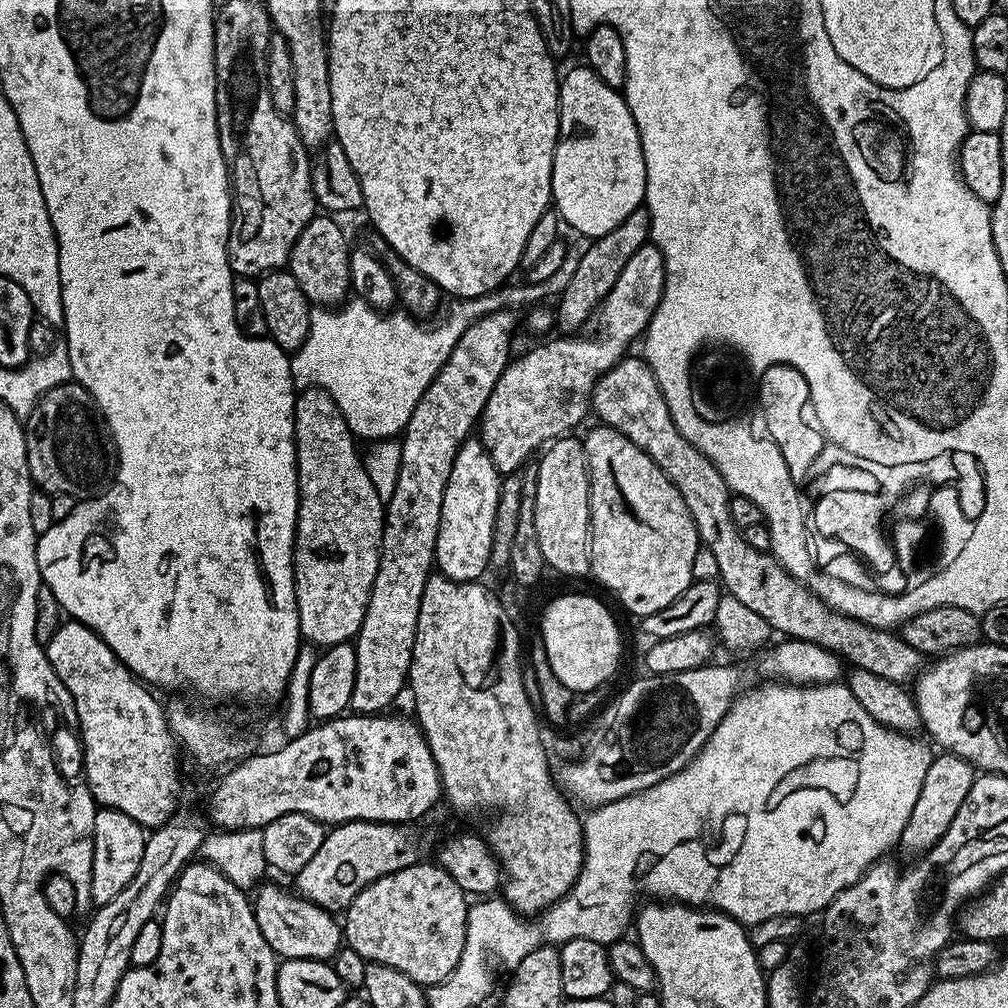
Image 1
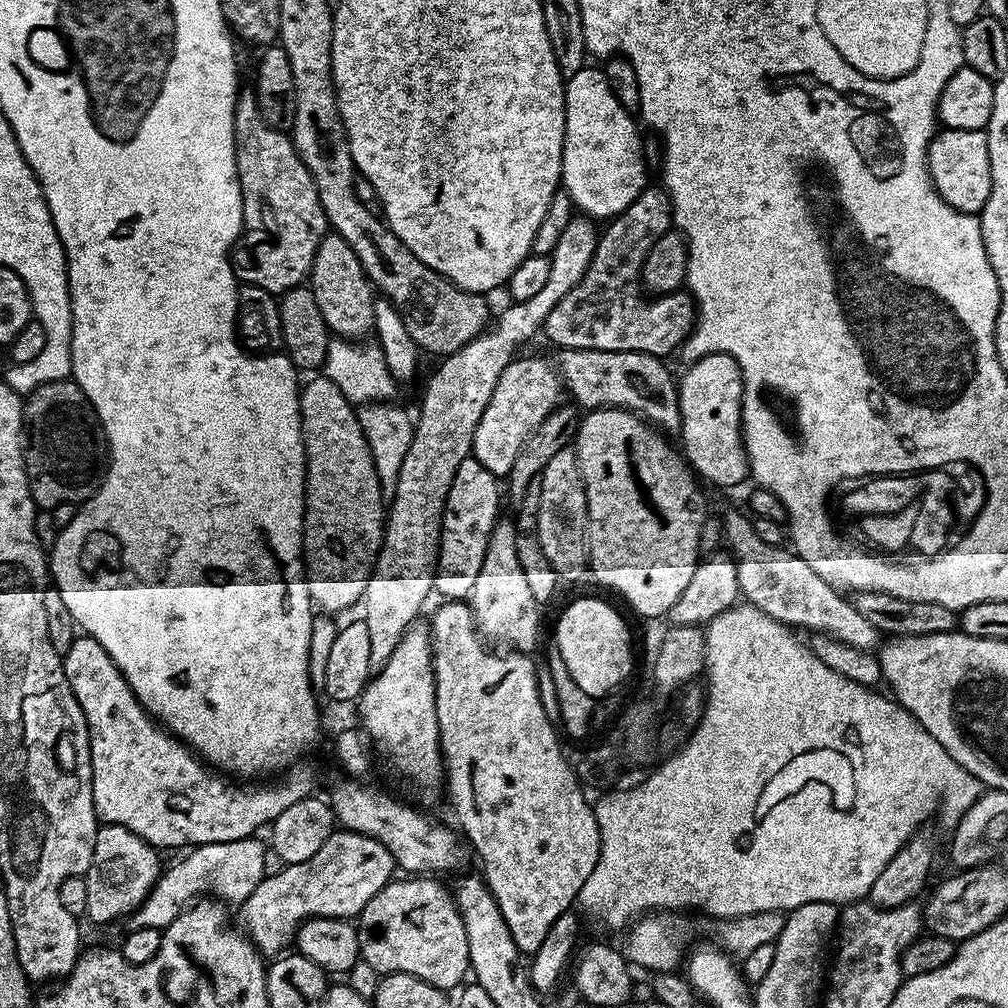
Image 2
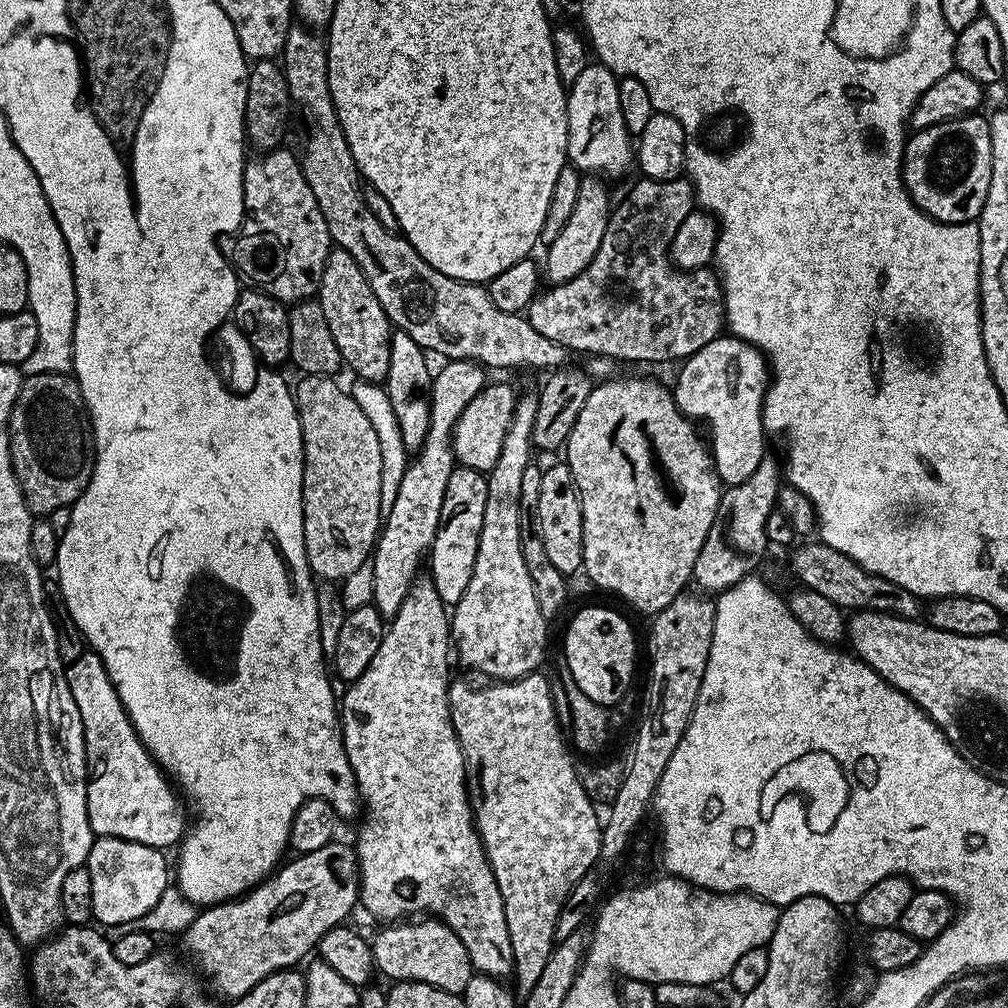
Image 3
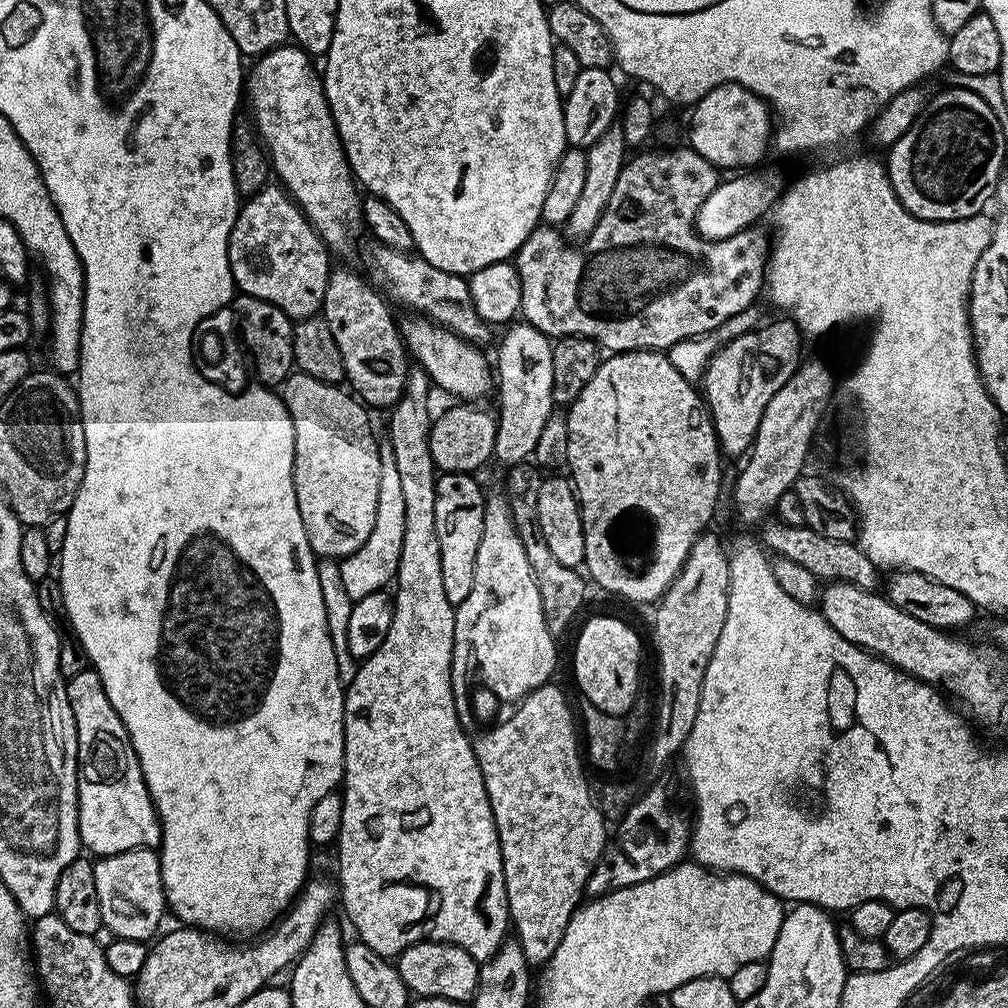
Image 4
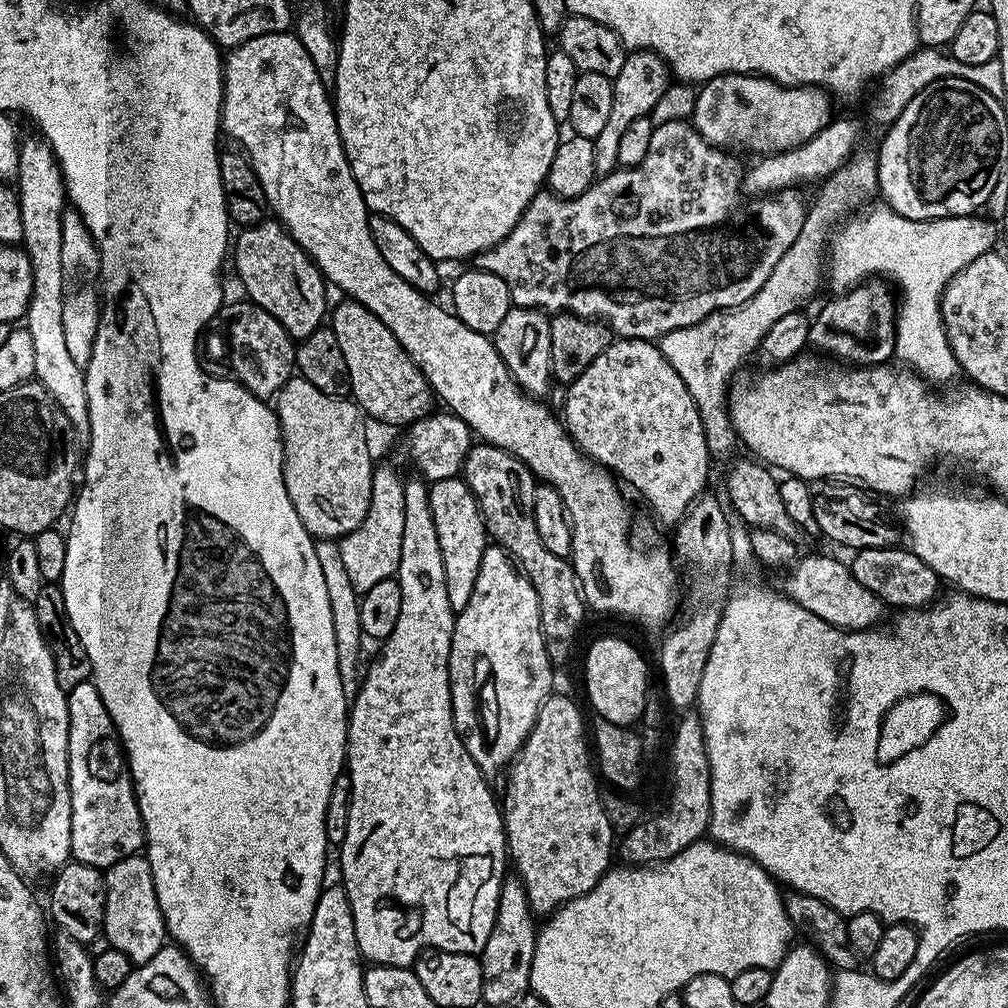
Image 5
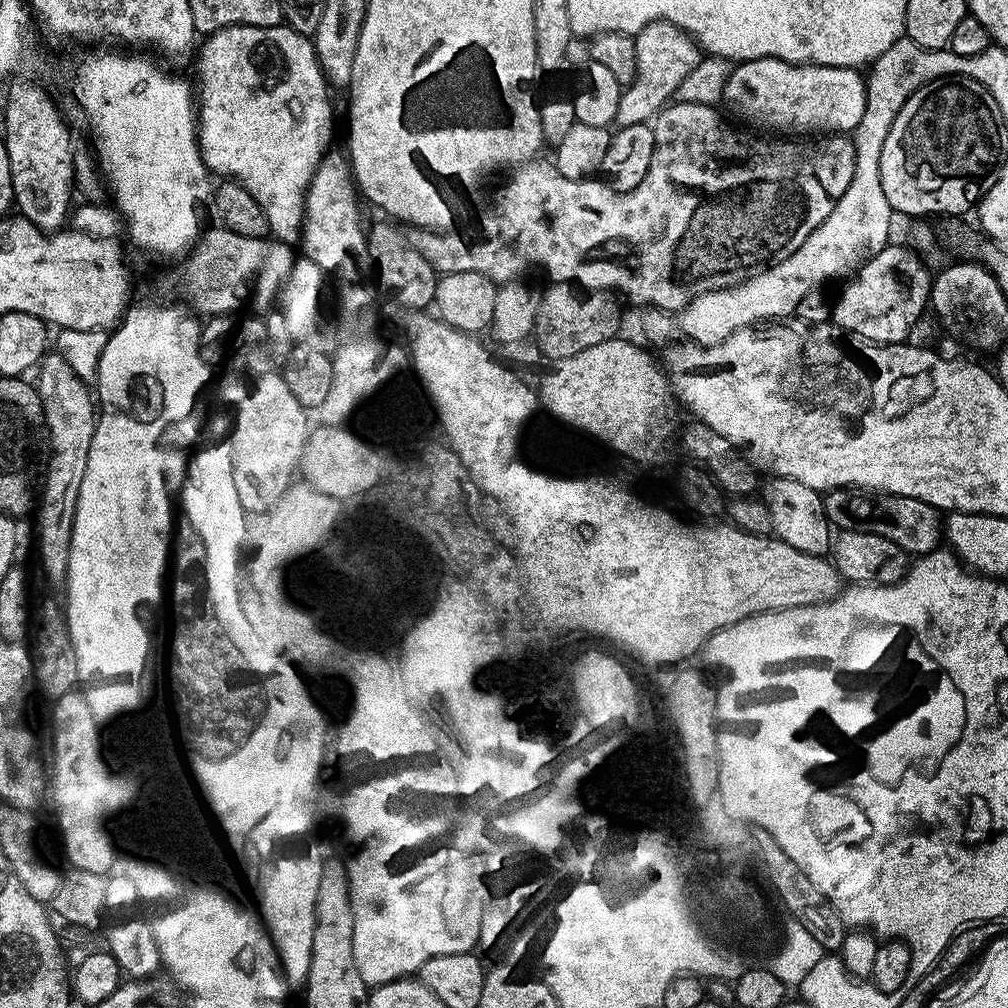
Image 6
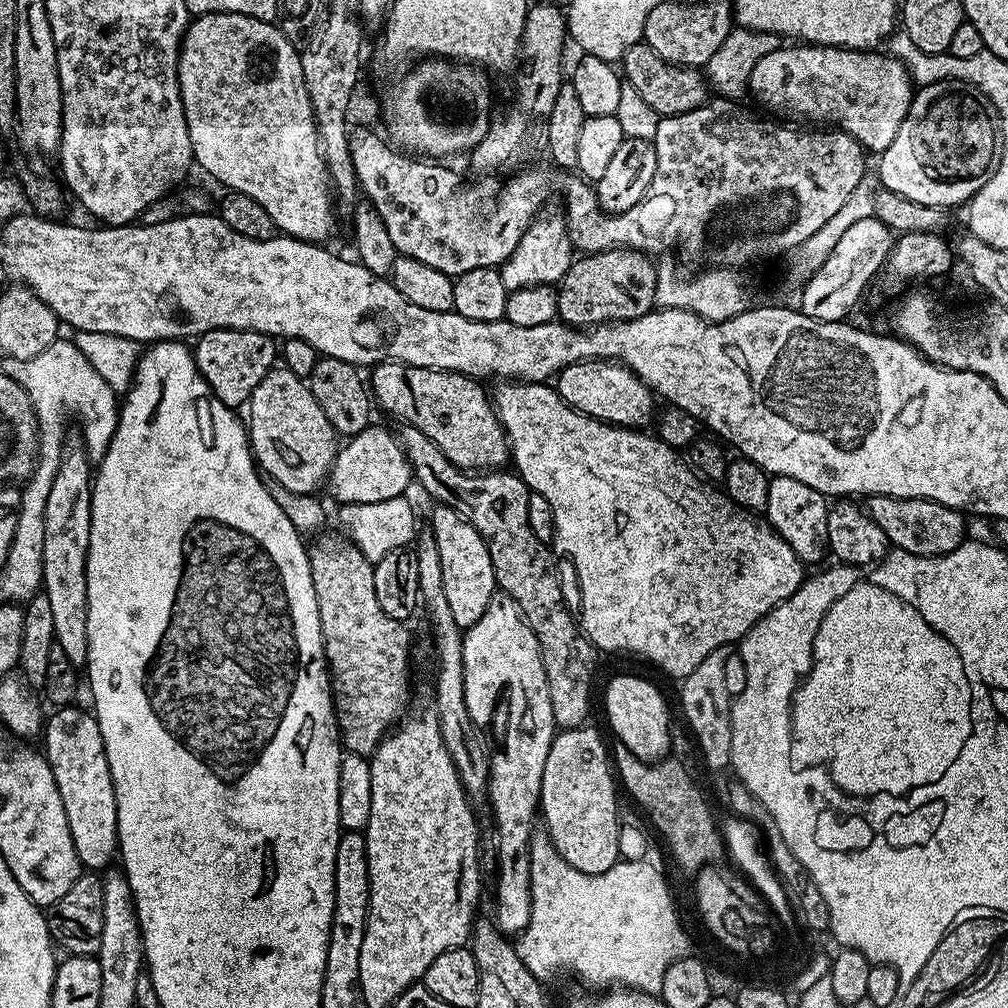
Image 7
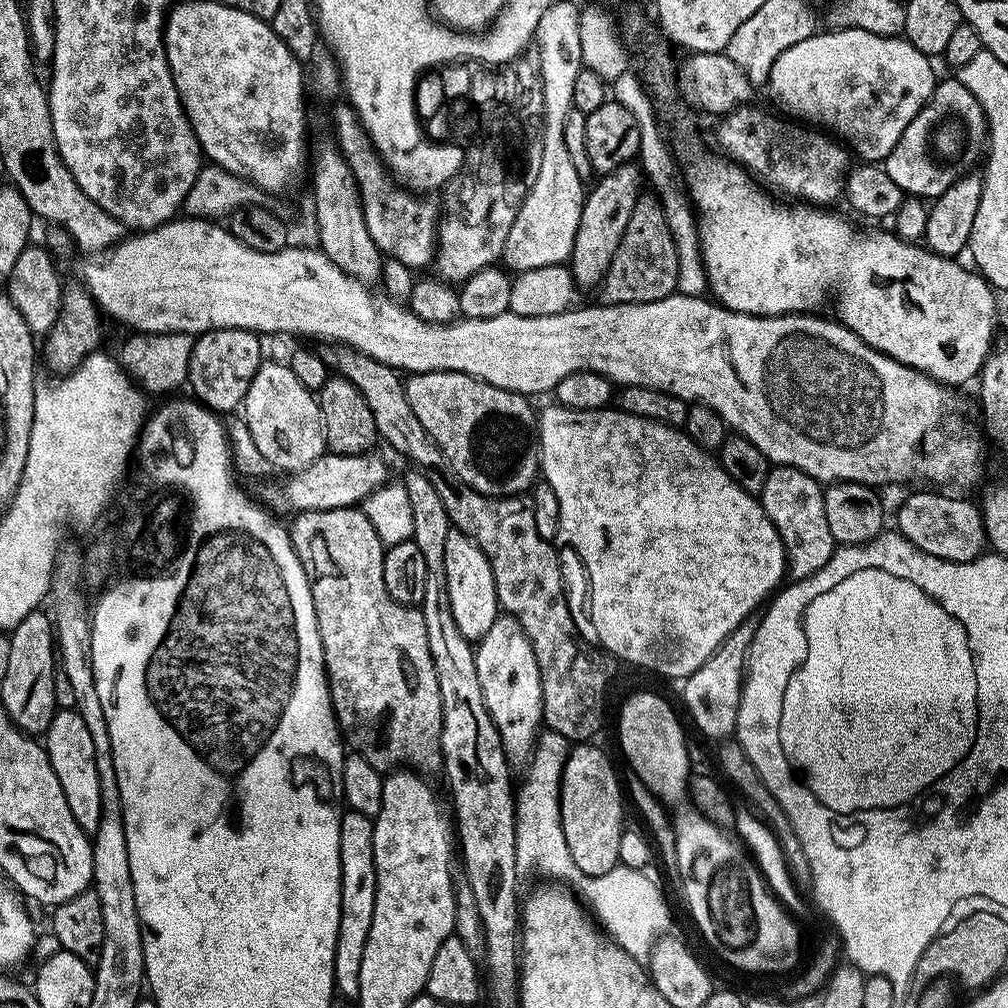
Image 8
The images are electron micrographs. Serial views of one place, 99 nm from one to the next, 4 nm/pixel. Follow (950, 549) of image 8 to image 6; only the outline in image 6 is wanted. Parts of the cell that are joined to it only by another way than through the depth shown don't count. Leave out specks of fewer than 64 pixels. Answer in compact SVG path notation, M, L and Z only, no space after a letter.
M834 488L824 496L824 509L828 515L828 523L840 532L878 534L878 538L890 538L890 542L894 542L906 554L927 554L937 551L942 544L941 513L918 498L889 492L873 494L868 490Z

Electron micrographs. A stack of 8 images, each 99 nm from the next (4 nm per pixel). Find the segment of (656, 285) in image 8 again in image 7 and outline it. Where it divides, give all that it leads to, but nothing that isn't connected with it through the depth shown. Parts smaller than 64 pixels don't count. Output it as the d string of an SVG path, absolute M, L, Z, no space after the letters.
M608 248L604 252L596 252L588 254L583 257L573 259L571 266L566 270L566 274L558 283L557 293L557 310L559 312L559 319L565 324L572 325L573 328L590 328L593 324L610 324L613 320L633 320L639 316L645 316L647 312L653 311L656 304L656 273L658 271L657 265L652 265L653 257L646 252L637 252L634 248Z

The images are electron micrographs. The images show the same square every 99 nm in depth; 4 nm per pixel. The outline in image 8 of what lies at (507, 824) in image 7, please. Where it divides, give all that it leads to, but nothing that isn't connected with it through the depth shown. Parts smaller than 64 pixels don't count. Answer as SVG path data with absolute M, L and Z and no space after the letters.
M507 614L497 615L494 626L474 648L478 666L478 686L482 686L482 698L490 718L500 735L504 757L509 765L527 765L536 747L536 737L544 724L542 706L542 682L538 674L538 662L534 650L522 630L522 626Z

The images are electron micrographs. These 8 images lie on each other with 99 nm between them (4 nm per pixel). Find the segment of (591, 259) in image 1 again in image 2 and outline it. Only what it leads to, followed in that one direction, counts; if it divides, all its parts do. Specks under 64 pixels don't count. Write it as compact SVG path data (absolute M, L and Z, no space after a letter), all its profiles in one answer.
M652 186L645 187L645 190L642 194L638 194L638 198L636 201L631 204L630 206L626 206L626 210L624 212L621 212L618 216L611 217L610 223L612 224L609 226L608 229L603 229L602 235L597 239L596 241L596 253L594 254L594 258L590 262L590 266L586 270L586 274L582 278L582 282L578 282L578 286L574 286L574 290L570 290L570 294L566 294L566 298L562 298L562 302L558 302L558 306L554 306L554 310L550 310L550 314L546 318L546 322L544 323L542 332L543 335L548 335L548 340L552 344L556 344L555 347L557 349L562 348L577 348L578 350L618 350L619 352L648 352L651 354L651 356L658 356L661 358L668 358L668 355L671 354L672 351L679 349L681 345L683 345L684 341L688 339L689 336L692 334L692 329L696 327L696 314L697 314L697 307L696 307L696 301L692 299L691 295L687 291L684 290L677 290L671 294L660 294L657 295L655 298L648 298L652 300L644 300L645 293L642 291L642 273L644 270L644 263L646 262L646 258L650 254L650 250L654 246L654 242L658 242L658 238L662 238L662 234L666 234L672 227L672 199L668 197L668 193L664 191L663 187L656 186L656 188L652 188Z

